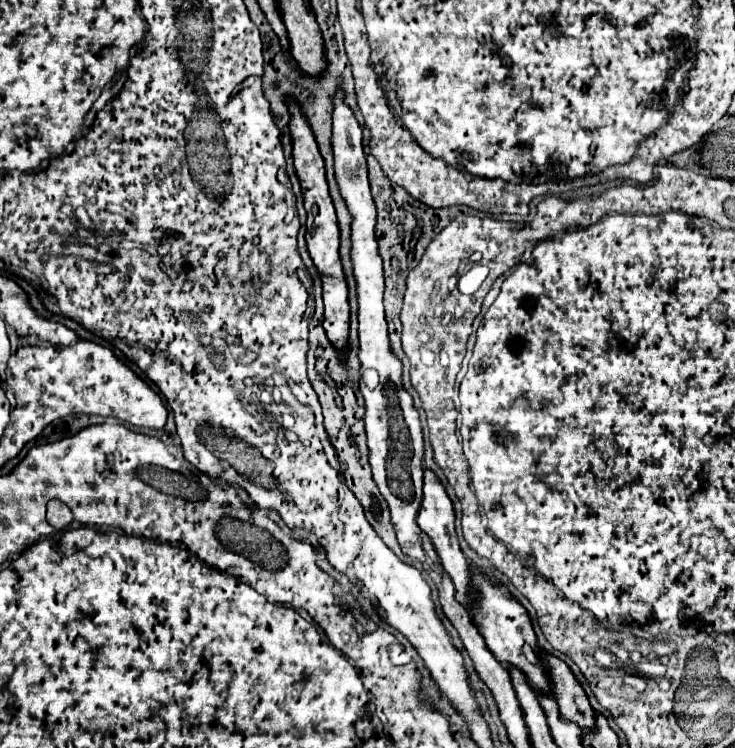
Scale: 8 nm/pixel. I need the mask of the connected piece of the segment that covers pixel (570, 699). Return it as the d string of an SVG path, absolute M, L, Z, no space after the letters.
M542 652L542 656L548 662L548 670L554 686L554 698L560 708L560 718L574 722L586 732L592 732L596 728L596 712L588 704L582 686L576 682L574 674L560 658L550 656L546 652Z

